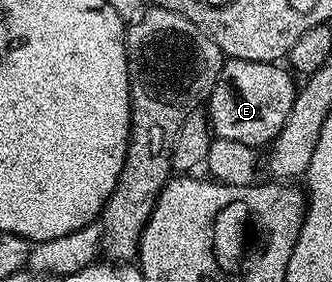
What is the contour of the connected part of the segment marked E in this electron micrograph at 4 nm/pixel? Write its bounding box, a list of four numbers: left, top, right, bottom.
[207,59,298,149]

